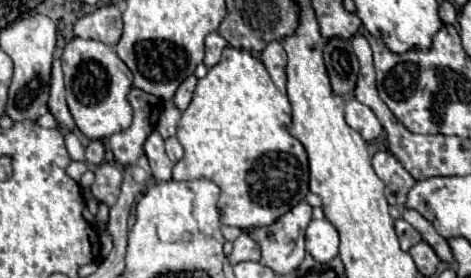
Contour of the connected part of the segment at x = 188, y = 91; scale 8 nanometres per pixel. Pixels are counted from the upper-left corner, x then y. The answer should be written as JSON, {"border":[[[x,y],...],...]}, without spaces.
{"border":[[[195,75],[187,77],[187,79],[185,79],[185,81],[179,85],[179,89],[177,89],[175,97],[173,97],[173,103],[179,107],[179,111],[185,111],[185,109],[189,107],[191,99],[193,99],[195,85],[197,85],[197,77],[195,77]]]}

